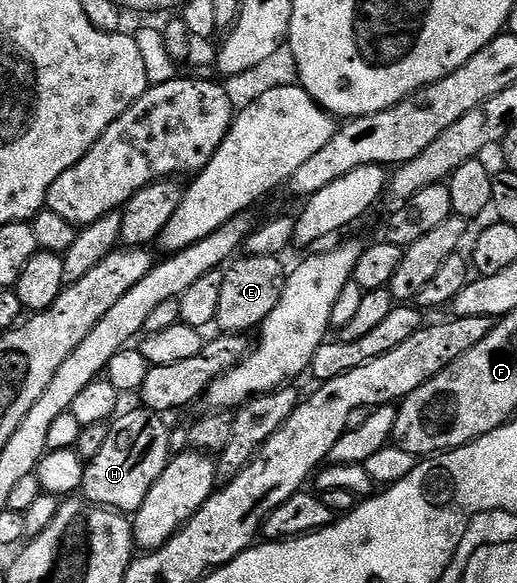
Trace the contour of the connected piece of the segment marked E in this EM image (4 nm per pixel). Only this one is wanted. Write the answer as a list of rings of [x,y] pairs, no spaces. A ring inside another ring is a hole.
[[[241,256],[225,270],[223,293],[219,296],[219,312],[215,323],[220,333],[248,335],[249,330],[256,331],[267,320],[267,316],[275,312],[275,304],[279,304],[279,296],[283,296],[287,277],[287,266],[281,261],[280,257]]]

